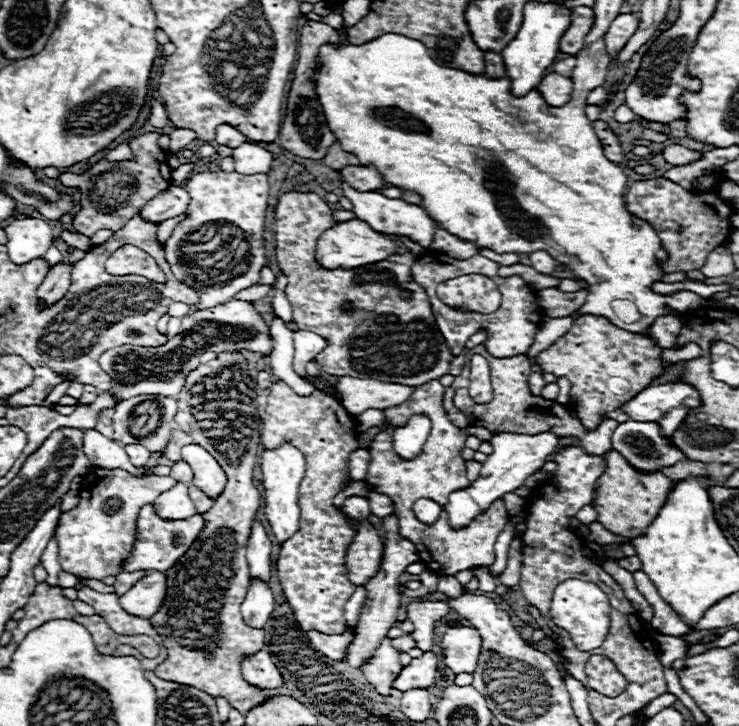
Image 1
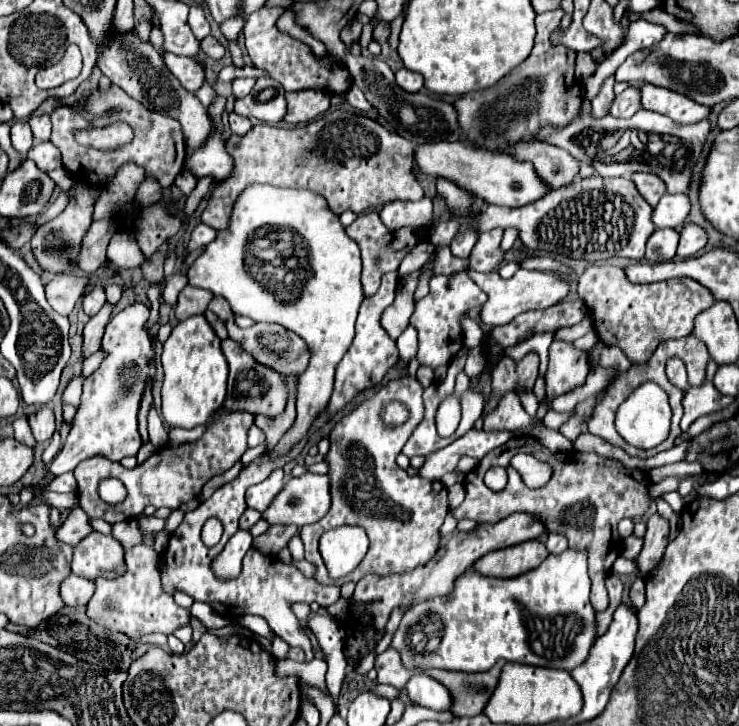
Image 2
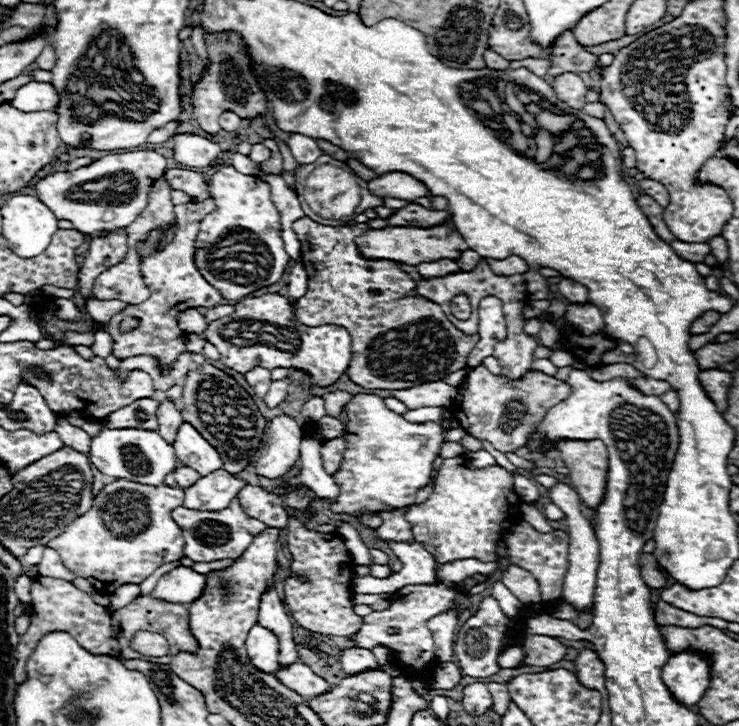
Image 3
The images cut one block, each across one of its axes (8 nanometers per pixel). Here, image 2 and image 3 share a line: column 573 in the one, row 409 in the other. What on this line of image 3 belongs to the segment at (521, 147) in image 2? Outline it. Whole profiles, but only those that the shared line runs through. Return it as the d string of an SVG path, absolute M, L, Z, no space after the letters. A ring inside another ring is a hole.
M164 398L156 410L156 418L158 418L158 432L162 434L162 438L166 438L168 442L172 442L176 438L176 432L178 432L178 426L184 422L182 420L182 412L180 408Z

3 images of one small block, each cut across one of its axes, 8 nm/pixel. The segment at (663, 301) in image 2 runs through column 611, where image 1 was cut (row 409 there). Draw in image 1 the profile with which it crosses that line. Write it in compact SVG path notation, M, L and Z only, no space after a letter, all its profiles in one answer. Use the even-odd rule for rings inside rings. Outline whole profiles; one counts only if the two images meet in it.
M276 380L270 386L262 424L264 428L260 438L264 448L276 448L284 440L290 440L306 456L306 474L298 490L300 530L282 544L276 560L284 596L302 630L338 635L346 630L344 604L356 588L348 580L344 560L346 548L352 544L356 530L350 528L350 518L334 508L332 498L340 492L342 482L348 476L346 470L350 452L358 450L356 420L332 394L318 390L314 396L298 396L288 384Z

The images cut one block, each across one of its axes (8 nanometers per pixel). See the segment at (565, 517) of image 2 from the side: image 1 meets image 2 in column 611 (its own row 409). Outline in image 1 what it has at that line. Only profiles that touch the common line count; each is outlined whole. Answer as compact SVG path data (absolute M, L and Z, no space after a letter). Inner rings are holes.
M482 344L474 346L468 352L468 358L472 354L480 354L490 362L490 372L492 372L492 390L494 390L494 400L488 404L476 404L472 402L470 394L468 394L468 376L470 376L470 362L464 364L464 370L460 376L454 378L454 406L464 412L470 424L476 426L484 426L488 428L492 434L502 434L502 432L526 432L526 434L534 434L540 430L552 430L560 436L576 436L580 438L580 444L586 448L588 454L600 456L606 450L612 448L610 444L610 434L614 432L614 428L618 426L618 422L614 422L612 418L602 418L602 422L598 424L596 430L586 430L580 422L580 418L576 418L564 404L560 406L556 400L546 400L542 396L532 396L530 394L530 386L528 386L528 376L530 376L530 360L526 356L512 356L512 358L494 358L488 350L484 350Z

